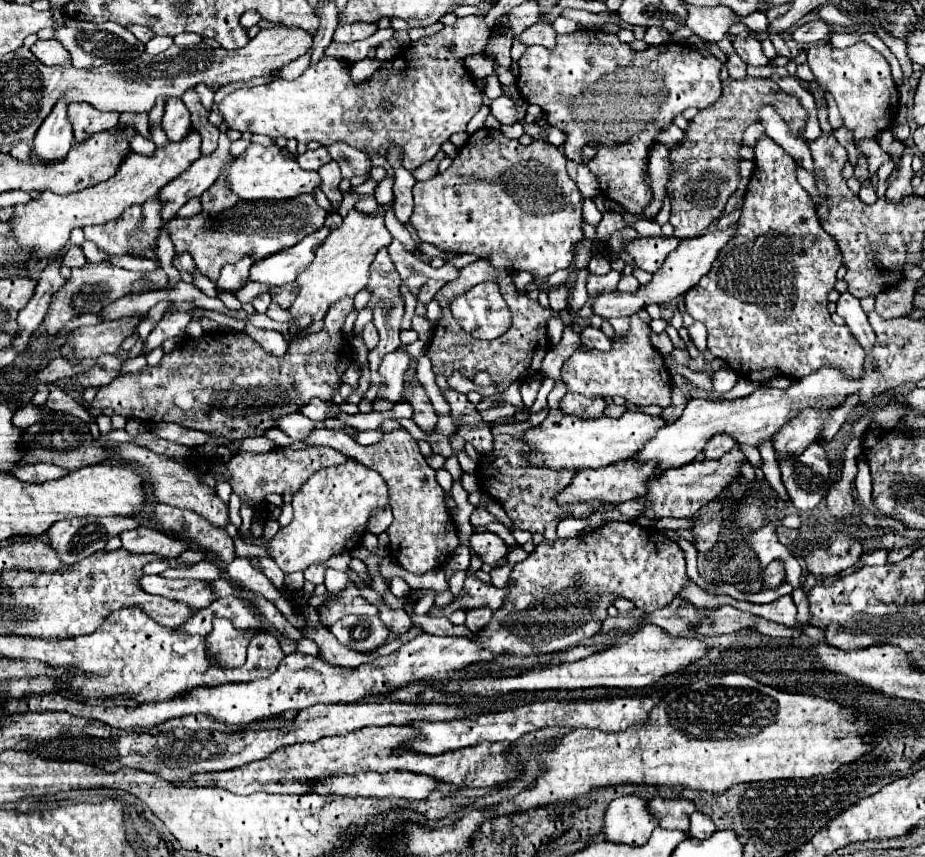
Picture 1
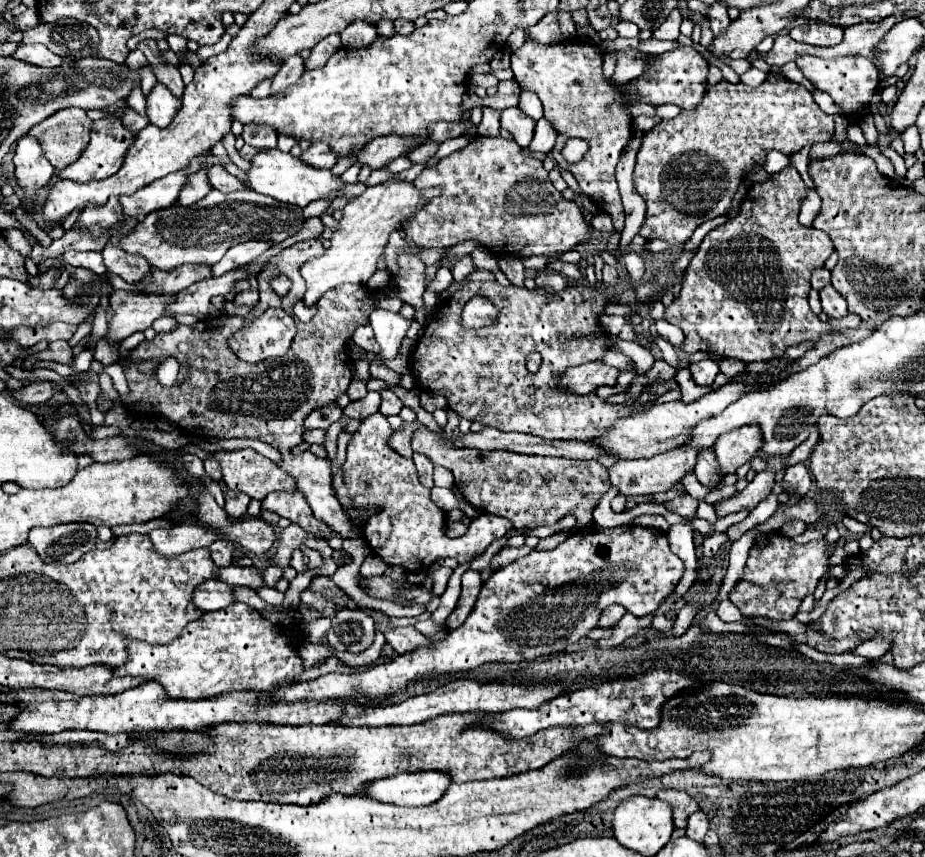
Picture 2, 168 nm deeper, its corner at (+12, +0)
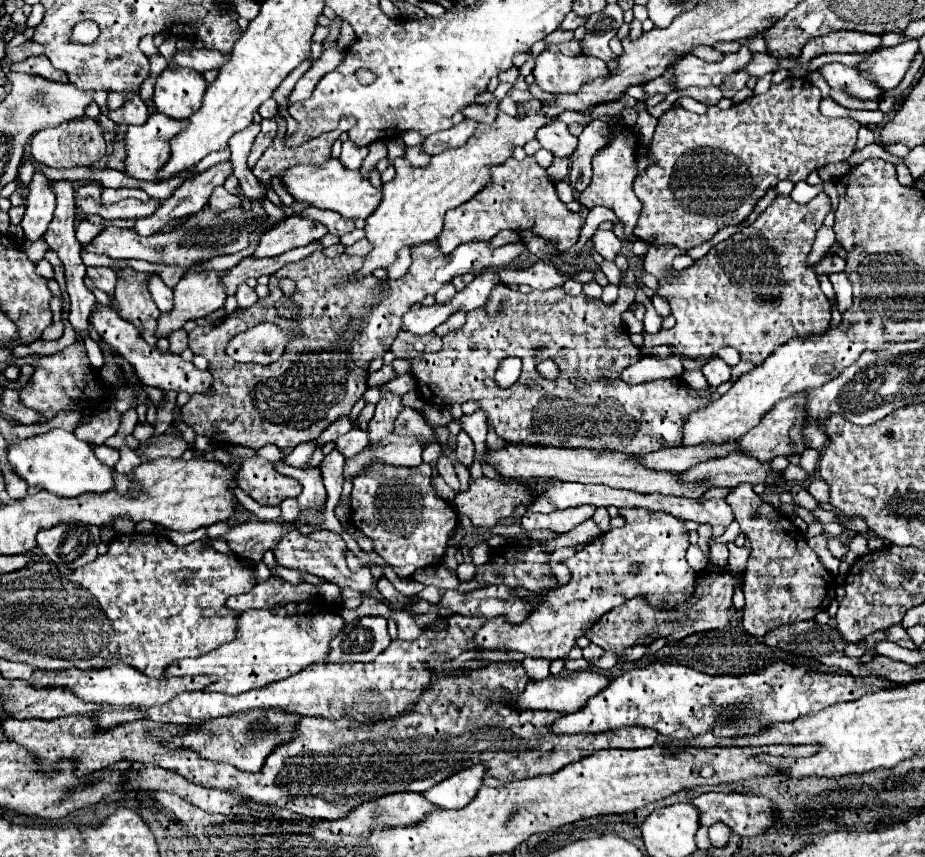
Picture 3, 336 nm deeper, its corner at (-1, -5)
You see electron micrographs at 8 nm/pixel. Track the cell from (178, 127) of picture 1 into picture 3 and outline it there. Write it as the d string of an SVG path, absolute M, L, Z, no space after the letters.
M167 68L155 84L155 110L173 120L185 120L201 108L205 88L207 82L199 72L191 68Z

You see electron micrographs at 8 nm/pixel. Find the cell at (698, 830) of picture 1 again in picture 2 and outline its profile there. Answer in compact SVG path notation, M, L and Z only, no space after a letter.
M696 811L690 815L688 819L688 827L686 827L686 837L694 839L694 841L702 841L704 835L708 831L708 817L702 811Z

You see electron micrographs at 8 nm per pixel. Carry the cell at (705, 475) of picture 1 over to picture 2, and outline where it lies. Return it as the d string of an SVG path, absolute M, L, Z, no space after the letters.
M740 427L738 431L720 435L718 443L714 443L714 453L720 461L722 473L728 475L748 463L760 447L762 431L758 431L758 427Z

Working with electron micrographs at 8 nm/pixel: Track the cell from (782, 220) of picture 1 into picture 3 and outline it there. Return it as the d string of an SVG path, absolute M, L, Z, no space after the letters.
M825 192L817 194L807 204L797 204L791 200L791 196L779 194L751 226L713 246L709 254L705 254L687 270L679 272L677 280L661 280L659 294L665 296L665 300L669 302L671 316L677 320L677 324L671 330L661 330L659 334L644 333L644 344L641 347L643 353L651 355L654 347L667 344L677 348L677 354L685 358L709 360L719 348L731 346L739 350L741 360L763 364L777 346L793 338L803 340L825 334L825 330L829 328L831 306L821 292L819 274L813 270L813 266L807 266L807 258L815 242L815 232L821 228L829 210L831 200Z

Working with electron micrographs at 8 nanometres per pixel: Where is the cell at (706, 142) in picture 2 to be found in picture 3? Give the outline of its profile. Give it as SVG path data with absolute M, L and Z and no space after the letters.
M787 78L781 84L773 84L769 92L751 96L729 110L709 106L705 114L693 114L681 106L667 110L657 124L653 142L649 148L651 166L643 176L633 182L635 194L643 204L635 236L661 246L677 246L681 250L695 248L713 238L717 230L729 224L741 224L755 208L755 204L773 188L779 180L799 182L809 176L815 168L831 162L847 160L855 150L859 122L853 118L827 118L819 112L821 92L809 80Z

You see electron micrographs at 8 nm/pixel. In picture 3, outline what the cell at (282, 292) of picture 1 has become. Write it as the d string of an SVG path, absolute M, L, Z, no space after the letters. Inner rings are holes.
M435 242L427 244L417 244L413 248L413 264L409 266L407 274L399 280L377 280L375 276L365 276L363 280L355 280L355 284L331 284L331 280L343 280L343 276L349 276L349 272L355 272L359 264L363 264L363 258L359 256L349 256L341 254L337 258L329 258L323 254L323 250L315 250L307 258L287 264L279 272L271 274L269 280L269 298L259 300L247 310L235 310L229 314L221 324L215 326L197 326L195 330L189 332L189 348L193 354L201 354L209 362L209 372L213 374L213 388L205 394L195 394L187 404L183 404L183 422L195 430L195 434L207 436L213 442L219 444L239 444L247 448L261 448L265 444L275 444L281 454L287 458L291 450L301 444L319 438L319 434L335 422L339 416L347 416L353 408L353 404L363 396L367 390L367 374L369 374L369 362L373 356L383 354L389 350L391 342L399 334L399 322L403 314L413 306L419 304L425 296L433 296L439 288L449 284L455 276L461 274L481 274L487 268L503 268L509 266L519 254L523 254L527 248L523 242L517 244L505 244L501 248L489 248L487 242L473 242L475 246L469 244L465 250L455 250L447 256L439 252ZM279 278L293 278L297 282L297 292L291 296L291 302L297 304L301 314L293 320L281 318L277 314L275 304L283 298L283 292L279 290ZM263 320L275 320L283 328L303 328L303 340L315 340L313 350L303 350L303 352L285 352L275 364L269 366L259 366L259 364L237 364L231 360L225 352L229 340L237 336L243 330L249 330L251 326L263 322Z

